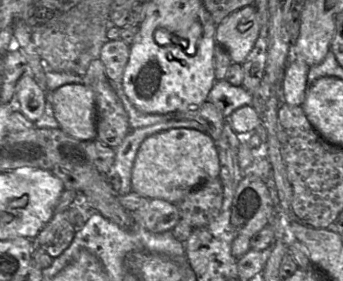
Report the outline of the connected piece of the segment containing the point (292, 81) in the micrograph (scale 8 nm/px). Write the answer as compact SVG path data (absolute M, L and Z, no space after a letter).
M293 56L287 64L282 83L283 102L291 106L302 106L308 89L310 66L301 58Z

